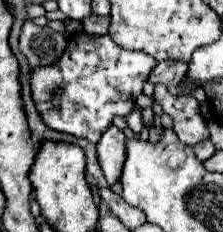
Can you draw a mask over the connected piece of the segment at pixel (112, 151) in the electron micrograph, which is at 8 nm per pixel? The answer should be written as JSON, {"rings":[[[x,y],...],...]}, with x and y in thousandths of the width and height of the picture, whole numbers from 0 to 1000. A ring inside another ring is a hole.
{"rings":[[[493,543],[430,621],[439,698],[493,802],[538,776],[538,733],[556,716],[556,603],[556,569],[520,543]]]}

